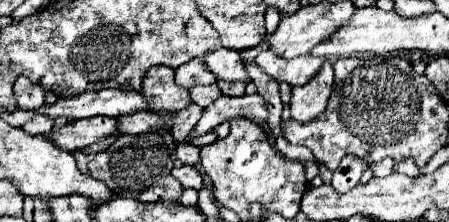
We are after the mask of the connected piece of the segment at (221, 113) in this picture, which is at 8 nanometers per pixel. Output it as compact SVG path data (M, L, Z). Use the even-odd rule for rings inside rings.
M242 95L242 97L220 97L216 99L210 107L204 109L202 119L196 123L196 127L192 129L190 137L196 135L204 135L210 133L216 125L236 119L236 117L246 117L252 121L266 121L270 115L266 101L262 99L262 95Z

